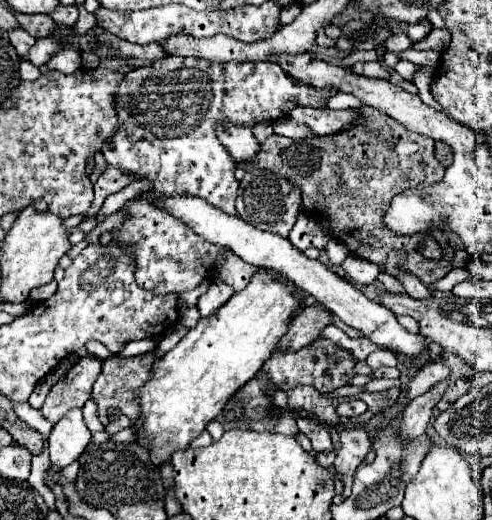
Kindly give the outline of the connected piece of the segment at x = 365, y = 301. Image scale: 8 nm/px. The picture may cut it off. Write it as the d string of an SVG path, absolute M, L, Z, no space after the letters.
M166 197L166 199L158 199L158 205L164 207L168 213L172 213L174 217L182 219L202 239L216 243L216 245L230 247L246 263L278 271L280 275L290 279L298 289L314 295L322 305L326 305L326 309L330 313L338 315L346 325L360 329L364 333L364 337L368 337L378 347L386 347L386 349L400 353L404 357L410 357L410 359L418 357L424 349L428 349L430 341L426 337L422 337L420 333L406 331L396 321L396 315L390 309L370 301L364 293L360 293L348 281L340 279L332 269L328 269L320 261L304 257L304 253L298 251L296 247L292 247L292 243L288 239L284 239L276 233L270 233L270 231L260 231L260 229L252 227L250 223L244 223L240 217L232 217L216 207L210 207L204 199L198 199L198 197L170 197L170 199Z

